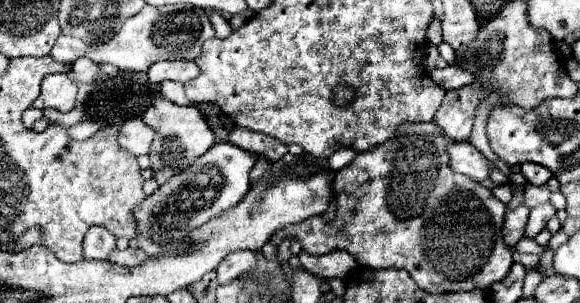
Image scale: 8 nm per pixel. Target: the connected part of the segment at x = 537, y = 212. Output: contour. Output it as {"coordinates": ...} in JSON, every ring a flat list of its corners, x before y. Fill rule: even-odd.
{"coordinates":[[550,202,532,208,530,218,528,218,528,224,526,224,526,238,534,238,534,236,546,226,546,222,548,222,554,214,556,214,556,208,554,208]]}

